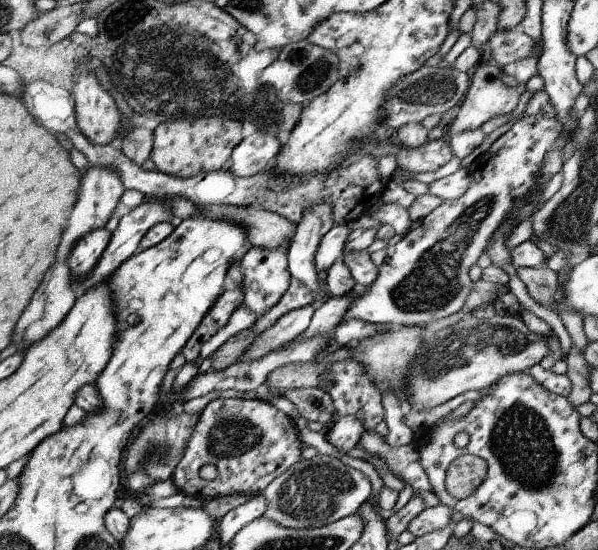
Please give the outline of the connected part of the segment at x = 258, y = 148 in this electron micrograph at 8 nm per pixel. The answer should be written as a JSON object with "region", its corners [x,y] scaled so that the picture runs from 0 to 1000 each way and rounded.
{"region":[[[428,236],[386,275],[381,311],[395,322],[410,324],[445,309],[470,265],[472,258],[458,247]]]}

